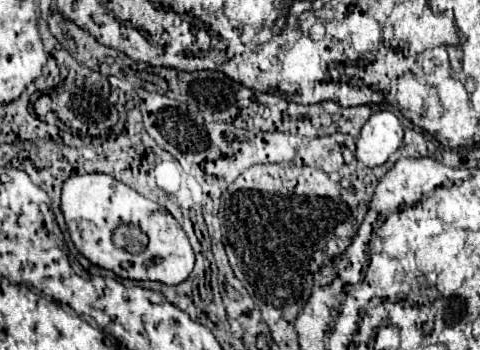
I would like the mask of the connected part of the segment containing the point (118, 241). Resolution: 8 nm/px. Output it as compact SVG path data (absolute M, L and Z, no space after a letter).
M83 174L83 176L73 176L71 180L67 180L67 184L63 184L61 210L63 210L67 230L75 248L91 264L111 270L119 278L153 280L153 282L161 282L167 286L175 286L175 284L185 282L189 274L193 272L193 264L195 264L193 248L189 244L185 230L177 224L177 220L169 214L169 210L137 194L133 188L129 188L127 184L107 174Z

